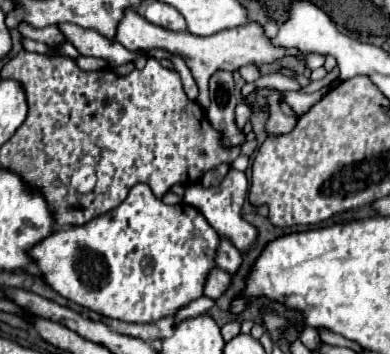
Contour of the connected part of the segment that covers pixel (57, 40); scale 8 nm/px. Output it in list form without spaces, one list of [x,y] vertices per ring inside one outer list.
[[[21,24],[17,30],[21,32],[23,37],[37,42],[45,42],[47,46],[59,46],[59,44],[65,42],[65,36],[59,30],[59,26],[47,26],[42,29],[36,29],[33,26],[29,26],[29,24]]]

